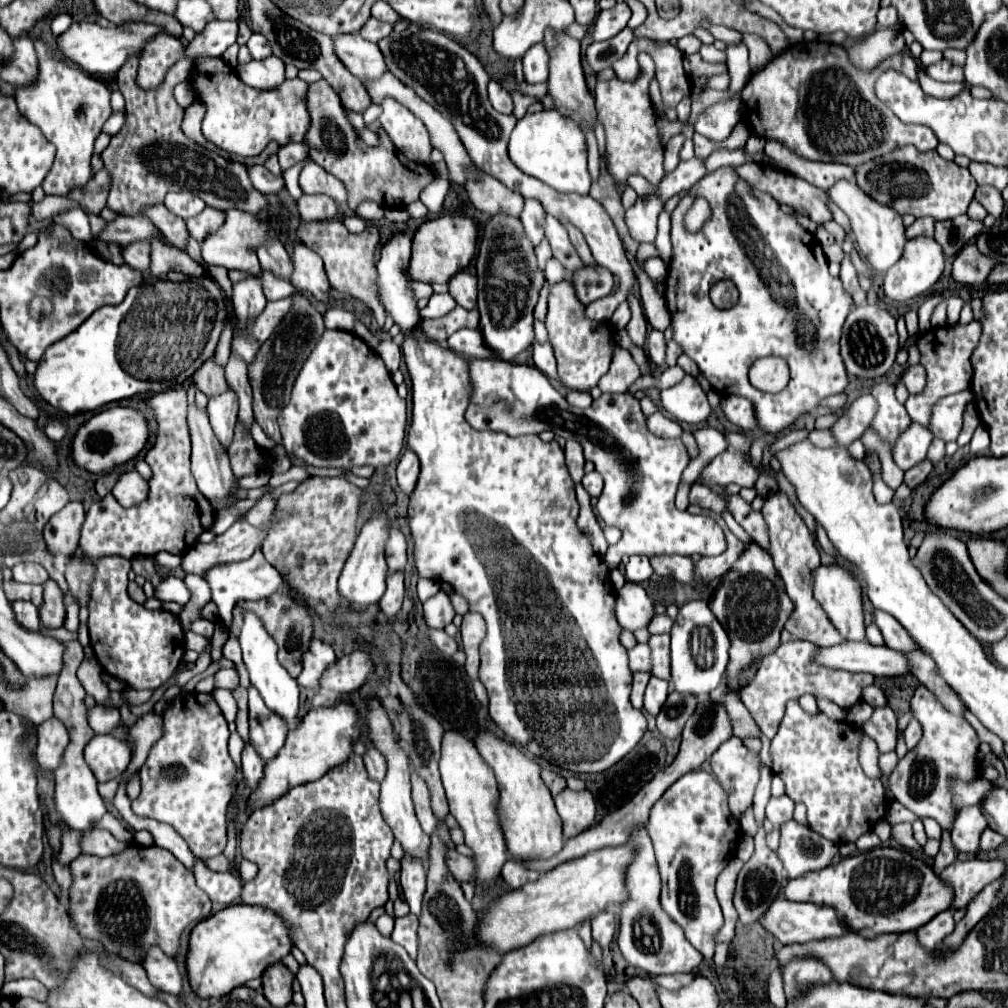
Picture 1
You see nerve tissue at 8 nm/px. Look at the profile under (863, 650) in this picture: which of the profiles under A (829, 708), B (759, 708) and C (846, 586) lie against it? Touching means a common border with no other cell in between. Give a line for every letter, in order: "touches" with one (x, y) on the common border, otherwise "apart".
A: apart
B: touches (838, 668)
C: touches (854, 641)

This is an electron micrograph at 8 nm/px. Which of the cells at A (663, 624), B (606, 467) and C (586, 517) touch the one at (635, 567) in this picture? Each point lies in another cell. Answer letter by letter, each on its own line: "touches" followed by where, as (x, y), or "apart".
A: apart
B: touches (639, 554)
C: apart

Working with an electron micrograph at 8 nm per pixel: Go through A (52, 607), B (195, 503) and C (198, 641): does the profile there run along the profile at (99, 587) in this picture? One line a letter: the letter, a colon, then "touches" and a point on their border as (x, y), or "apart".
A: apart
B: touches (104, 555)
C: touches (184, 640)

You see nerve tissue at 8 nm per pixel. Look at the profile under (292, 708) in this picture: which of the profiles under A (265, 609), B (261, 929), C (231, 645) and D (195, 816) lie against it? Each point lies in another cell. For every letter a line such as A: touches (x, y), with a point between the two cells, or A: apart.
A: touches (270, 636)
B: apart
C: touches (244, 662)
D: apart

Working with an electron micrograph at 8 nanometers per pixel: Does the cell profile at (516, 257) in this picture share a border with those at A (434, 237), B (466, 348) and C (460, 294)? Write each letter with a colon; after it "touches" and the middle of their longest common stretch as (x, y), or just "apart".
A: touches (477, 251)
B: touches (486, 343)
C: touches (477, 291)

